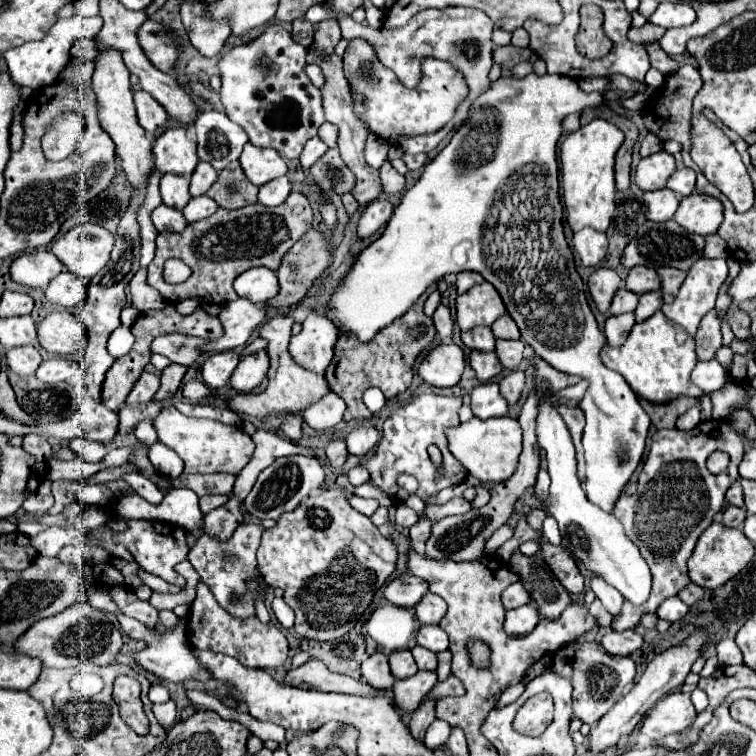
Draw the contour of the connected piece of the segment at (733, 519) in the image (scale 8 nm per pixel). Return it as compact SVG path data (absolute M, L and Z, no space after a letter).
M728 505L726 511L724 511L724 525L726 527L736 527L740 529L742 523L746 519L746 509L742 507L734 507L734 505Z

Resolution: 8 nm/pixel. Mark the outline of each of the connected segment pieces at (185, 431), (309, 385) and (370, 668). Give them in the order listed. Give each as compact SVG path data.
M164 405L160 415L154 419L154 427L158 433L158 441L166 447L170 447L172 451L178 453L178 457L184 461L184 473L232 473L238 475L248 461L252 459L254 453L254 441L250 435L246 435L240 427L234 425L224 425L220 421L212 421L212 419L196 419L196 417L186 417L182 415L174 405Z
M276 315L276 317L268 319L264 325L260 325L258 335L268 341L268 345L266 345L266 353L270 357L268 387L262 393L258 393L258 395L242 395L242 393L236 395L230 401L230 409L242 411L246 417L256 417L256 419L268 417L272 413L276 413L276 415L282 415L282 413L302 413L310 403L318 401L320 397L324 397L330 391L328 383L324 383L324 375L306 371L304 367L300 367L292 359L290 351L288 351L292 325L294 325L294 317L290 317L290 315Z
M374 653L366 661L362 661L362 677L374 689L392 689L394 685L394 675L388 667L388 657L382 653Z

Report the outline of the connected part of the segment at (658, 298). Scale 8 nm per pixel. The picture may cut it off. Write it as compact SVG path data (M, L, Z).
M652 291L652 293L644 293L640 295L640 301L638 301L638 307L636 307L636 323L642 323L646 321L648 317L652 317L656 311L660 311L662 307L662 295L660 291Z

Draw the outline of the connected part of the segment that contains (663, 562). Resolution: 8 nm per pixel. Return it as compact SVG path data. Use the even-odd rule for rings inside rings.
M702 421L692 431L662 429L652 435L652 447L640 471L636 493L622 493L614 505L614 515L620 519L626 535L640 549L654 573L652 593L644 605L646 611L656 611L664 599L678 595L688 585L686 561L702 531L722 509L726 489L738 479L742 457L744 441L728 421ZM714 451L726 451L730 455L728 469L718 475L712 475L706 469L706 459Z

